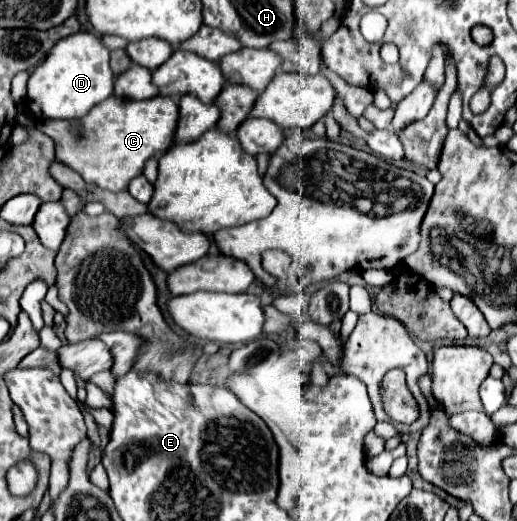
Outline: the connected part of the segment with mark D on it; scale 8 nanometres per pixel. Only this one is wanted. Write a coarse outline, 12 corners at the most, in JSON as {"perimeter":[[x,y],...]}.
{"perimeter":[[98,35],[60,39],[28,79],[28,111],[84,117],[112,95]]}

